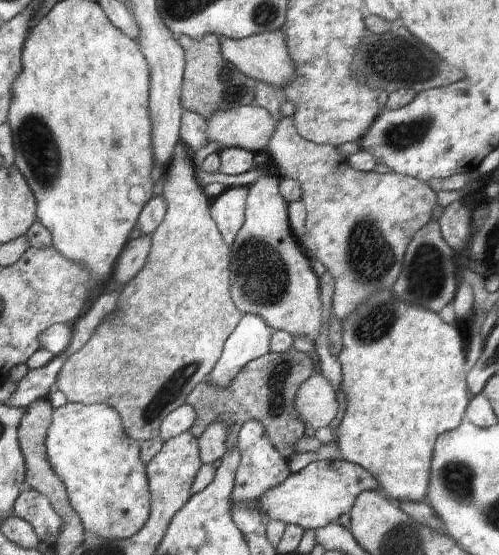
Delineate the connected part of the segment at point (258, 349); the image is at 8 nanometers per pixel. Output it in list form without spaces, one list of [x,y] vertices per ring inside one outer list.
[[[243,314],[237,329],[226,339],[222,355],[218,359],[217,365],[210,371],[210,379],[207,379],[207,382],[211,382],[214,386],[220,388],[227,387],[230,381],[245,367],[246,363],[270,351],[270,337],[273,332],[274,329],[268,326],[257,314]]]

